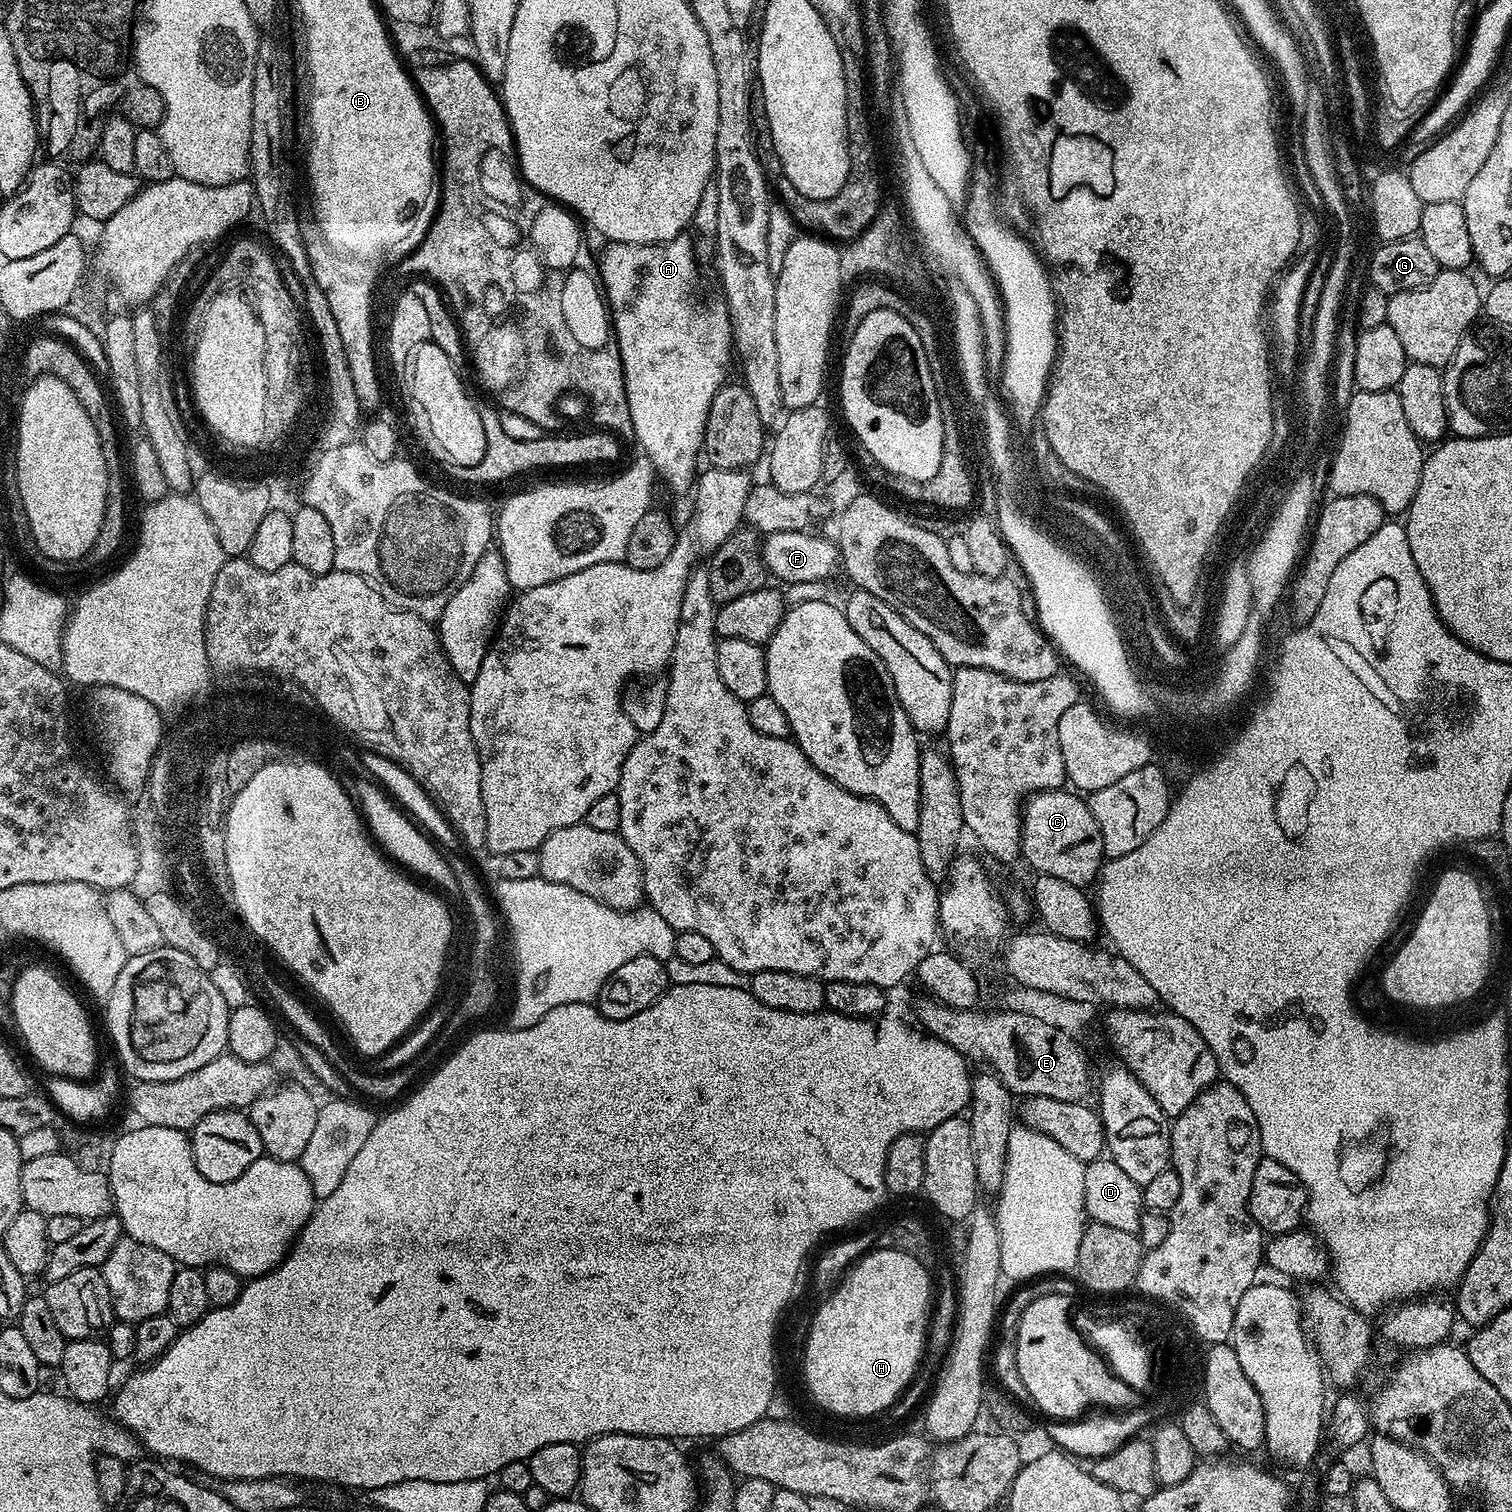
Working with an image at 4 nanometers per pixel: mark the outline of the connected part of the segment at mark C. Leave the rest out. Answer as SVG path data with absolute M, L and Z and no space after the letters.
M1072 790L1034 792L1027 797L1022 808L1020 855L1023 863L1033 868L1033 873L1062 878L1062 882L1083 889L1087 889L1088 884L1095 885L1105 867L1106 857L1102 830L1098 830L1098 822L1088 809L1087 799Z

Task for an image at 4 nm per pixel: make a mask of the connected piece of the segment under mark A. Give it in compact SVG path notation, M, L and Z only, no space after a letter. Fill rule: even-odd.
M681 234L673 240L665 240L663 244L618 244L613 243L612 248L604 256L604 265L598 271L598 280L602 285L603 295L606 297L607 307L610 309L610 328L614 333L614 342L620 351L620 361L624 367L624 385L628 402L626 410L632 419L632 433L637 442L644 447L643 455L651 460L655 473L665 480L676 492L684 492L693 487L698 475L696 459L699 461L704 447L704 427L710 410L710 402L714 394L729 379L728 363L734 360L734 343L732 341L732 320L728 316L728 306L723 302L717 302L707 308L700 304L696 297L696 252L692 249L692 240L688 234Z

